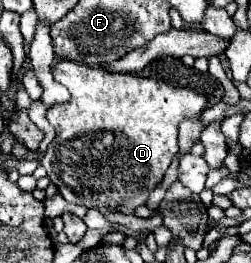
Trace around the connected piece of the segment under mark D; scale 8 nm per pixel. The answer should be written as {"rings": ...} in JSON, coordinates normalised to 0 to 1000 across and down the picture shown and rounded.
{"rings":[[[239,228],[215,266],[215,304],[239,312],[247,327],[263,327],[279,342],[279,380],[239,395],[239,403],[199,403],[191,426],[183,426],[183,449],[191,464],[223,487],[223,525],[215,540],[191,555],[183,570],[183,593],[167,601],[167,631],[183,639],[191,654],[191,677],[223,700],[223,715],[239,722],[239,738],[287,768],[287,776],[319,776],[319,783],[343,783],[343,791],[382,791],[398,798],[406,814],[422,806],[486,806],[486,814],[534,814],[534,798],[566,776],[582,776],[590,760],[590,738],[622,715],[629,692],[645,692],[685,601],[709,586],[709,471],[733,456],[733,449],[757,449],[773,433],[789,433],[813,403],[821,403],[821,365],[765,342],[765,335],[709,335],[709,327],[685,327],[685,319],[661,319],[661,312],[637,312],[637,304],[614,304],[614,297],[566,297],[566,289],[542,289],[534,281],[478,281],[470,274],[438,274],[406,251],[343,251],[343,243],[295,243],[279,228]]]}

